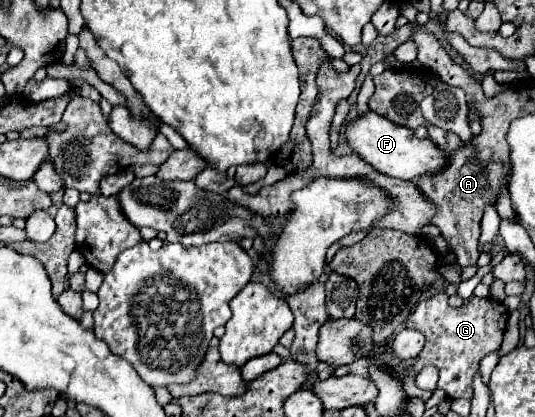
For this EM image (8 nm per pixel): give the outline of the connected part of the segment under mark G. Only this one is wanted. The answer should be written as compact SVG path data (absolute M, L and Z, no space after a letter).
M438 294L438 296L432 296L428 300L420 302L416 306L416 310L410 314L406 328L420 330L426 336L426 344L424 344L420 356L416 358L416 362L404 370L402 382L404 382L406 394L428 400L430 392L420 390L414 384L414 378L424 366L432 364L440 370L438 388L442 388L452 400L456 400L456 398L470 400L472 398L472 380L474 380L474 374L478 372L478 364L486 354L496 352L500 348L508 316L510 316L508 308L494 298L470 298L468 304L460 306L460 308L448 306L446 294Z

